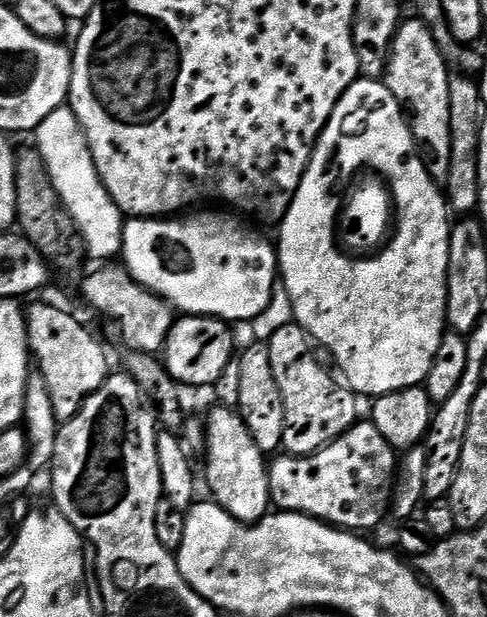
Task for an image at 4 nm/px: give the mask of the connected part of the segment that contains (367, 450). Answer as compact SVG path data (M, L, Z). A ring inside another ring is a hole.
M360 420L347 429L337 440L333 440L325 448L321 448L316 454L289 454L280 453L278 456L272 457L269 462L267 475L269 476L269 492L271 493L271 501L280 511L290 512L292 514L307 514L310 518L318 518L321 522L326 522L336 528L342 528L352 532L367 532L363 530L371 530L374 526L379 526L383 522L383 517L388 517L391 509L391 493L395 491L395 471L397 469L397 451L394 446L385 440L385 436L381 436L381 432L377 432L374 422L370 420Z

